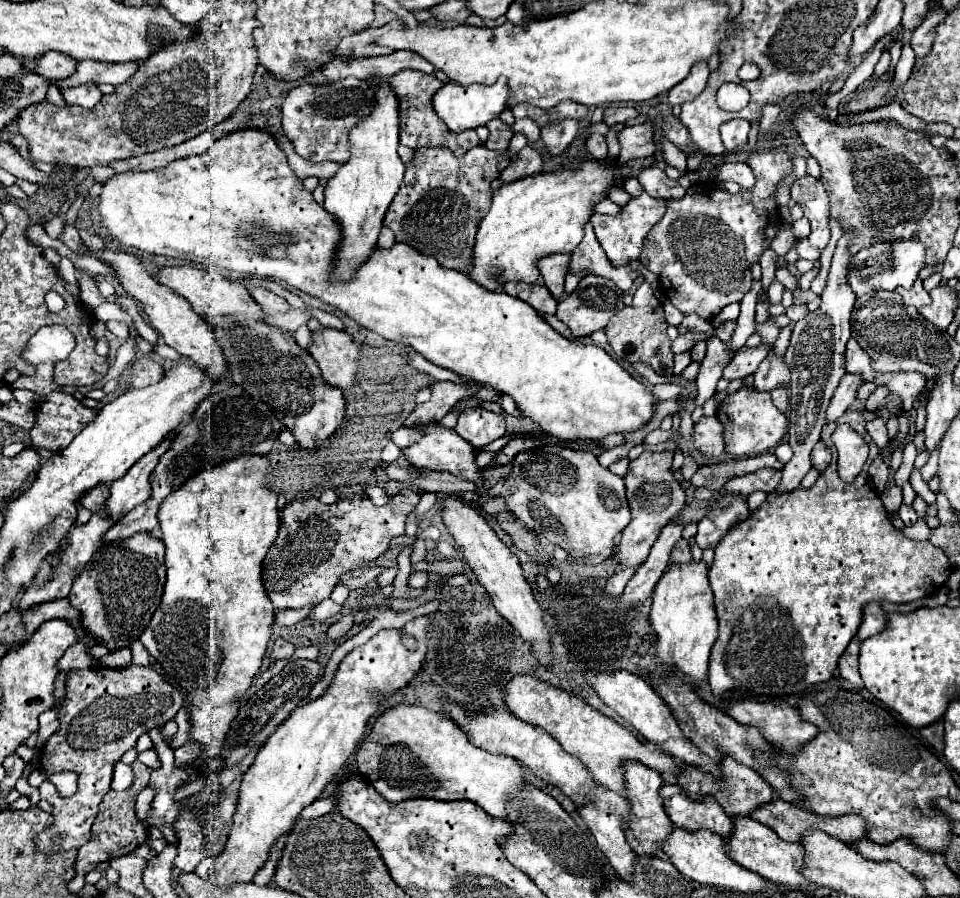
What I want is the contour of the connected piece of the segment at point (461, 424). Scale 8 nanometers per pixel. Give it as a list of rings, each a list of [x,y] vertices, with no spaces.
[[[468,408],[460,414],[456,430],[472,446],[486,446],[506,434],[506,420],[484,408]]]

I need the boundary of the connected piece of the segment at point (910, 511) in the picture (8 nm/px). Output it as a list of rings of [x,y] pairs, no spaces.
[[[902,504],[902,506],[900,506],[900,510],[898,510],[898,516],[902,518],[902,522],[904,522],[906,526],[912,526],[912,524],[916,524],[916,520],[918,520],[918,514],[916,514],[916,510],[914,510],[912,506],[906,506],[906,504]]]

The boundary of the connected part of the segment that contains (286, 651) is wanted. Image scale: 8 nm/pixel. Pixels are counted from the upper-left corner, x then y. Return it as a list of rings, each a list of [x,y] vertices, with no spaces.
[[[278,638],[278,640],[276,640],[276,644],[274,644],[274,648],[272,648],[270,660],[272,660],[272,662],[276,662],[276,660],[280,660],[280,658],[290,658],[290,656],[292,656],[292,652],[294,652],[294,644],[290,644],[290,642],[286,642],[286,640]]]

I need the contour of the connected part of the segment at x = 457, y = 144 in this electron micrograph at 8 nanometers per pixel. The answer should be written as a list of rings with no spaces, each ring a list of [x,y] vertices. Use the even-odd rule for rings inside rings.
[[[404,70],[396,76],[392,76],[388,82],[396,90],[396,96],[400,100],[400,144],[410,146],[414,150],[424,148],[424,146],[448,148],[456,156],[462,156],[470,148],[480,144],[474,130],[466,130],[464,134],[448,134],[448,128],[440,122],[440,118],[436,118],[436,112],[432,110],[430,98],[434,96],[434,92],[440,86],[444,86],[444,82],[440,82],[434,74],[424,74],[424,72],[418,72],[418,70]]]

